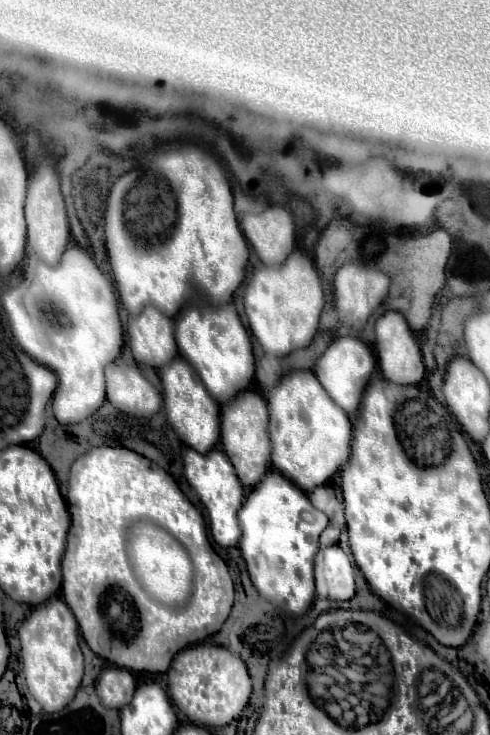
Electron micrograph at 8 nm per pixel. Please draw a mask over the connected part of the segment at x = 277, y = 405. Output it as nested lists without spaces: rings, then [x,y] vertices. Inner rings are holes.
[[[295,371],[285,375],[269,393],[269,435],[271,435],[271,463],[283,477],[293,481],[303,493],[311,493],[315,487],[327,485],[329,479],[339,471],[339,467],[349,459],[351,453],[351,421],[341,407],[331,403],[331,397],[319,387],[313,371]]]

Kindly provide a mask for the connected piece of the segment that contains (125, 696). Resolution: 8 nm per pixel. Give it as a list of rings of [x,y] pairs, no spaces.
[[[107,667],[99,675],[99,683],[95,683],[99,701],[109,709],[121,709],[131,701],[135,693],[135,677],[131,671],[123,671],[117,667]]]

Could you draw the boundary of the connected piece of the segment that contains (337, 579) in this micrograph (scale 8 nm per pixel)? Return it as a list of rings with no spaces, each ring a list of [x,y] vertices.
[[[339,545],[319,549],[315,557],[317,595],[331,601],[349,601],[355,595],[353,563]]]

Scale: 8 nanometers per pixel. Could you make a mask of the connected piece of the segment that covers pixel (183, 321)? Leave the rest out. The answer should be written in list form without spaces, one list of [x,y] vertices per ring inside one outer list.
[[[231,303],[225,307],[185,309],[175,321],[175,341],[179,347],[179,355],[187,359],[191,367],[195,367],[209,395],[219,405],[225,405],[231,397],[237,397],[239,393],[249,389],[255,373],[251,339]]]

